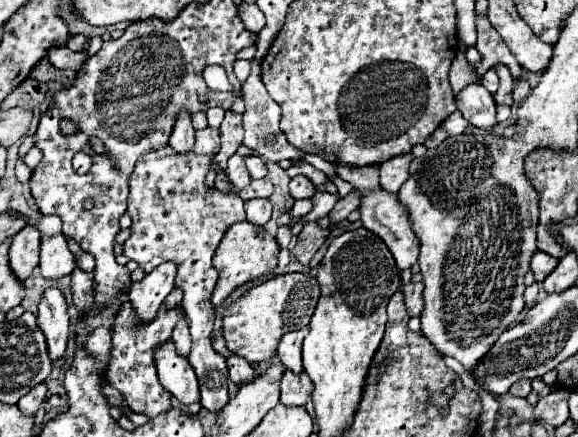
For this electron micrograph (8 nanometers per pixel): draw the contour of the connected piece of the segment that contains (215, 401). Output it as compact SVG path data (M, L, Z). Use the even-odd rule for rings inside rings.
M208 126L196 130L196 144L186 154L178 154L170 146L142 154L130 174L128 214L132 216L132 236L124 242L124 256L134 260L144 272L152 272L162 262L176 264L175 286L184 292L182 308L192 334L188 360L200 382L200 404L208 412L220 412L228 402L226 358L214 352L210 338L214 326L214 306L210 296L218 280L212 256L224 232L234 222L244 220L244 200L240 196L226 196L216 189L211 193L207 190L206 175L218 150L220 134Z

